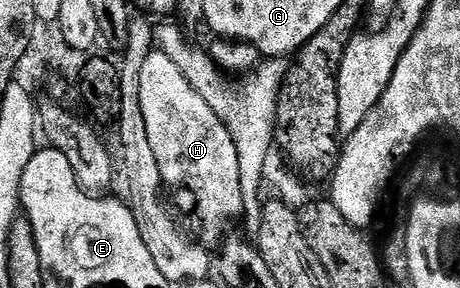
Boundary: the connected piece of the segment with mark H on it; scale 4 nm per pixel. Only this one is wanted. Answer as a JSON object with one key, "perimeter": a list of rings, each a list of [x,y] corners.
{"perimeter":[[[154,52],[143,60],[143,72],[139,72],[139,108],[143,108],[147,140],[151,140],[162,183],[169,187],[182,182],[193,190],[201,218],[209,226],[221,226],[239,217],[245,210],[247,194],[239,180],[239,156],[229,130],[211,112],[207,100],[191,88],[187,76],[163,53]]]}

